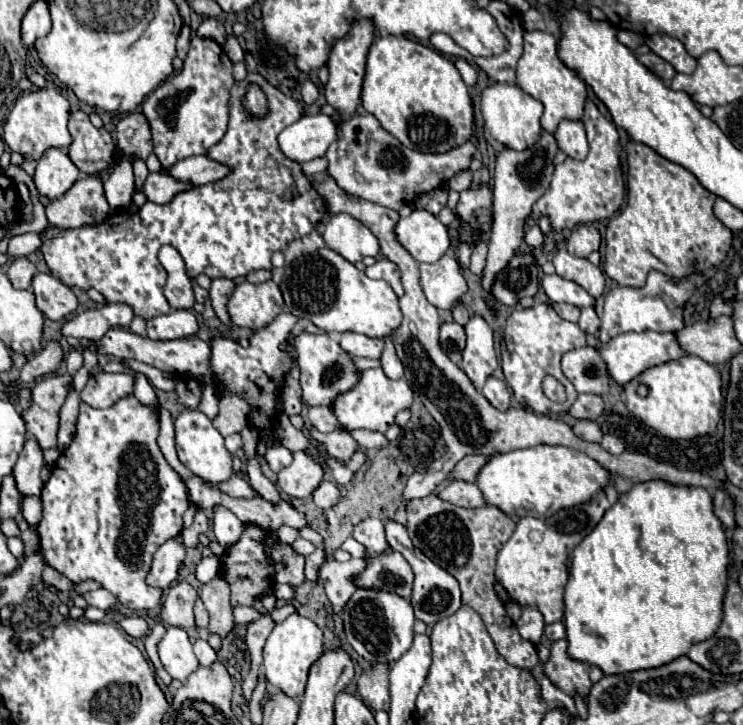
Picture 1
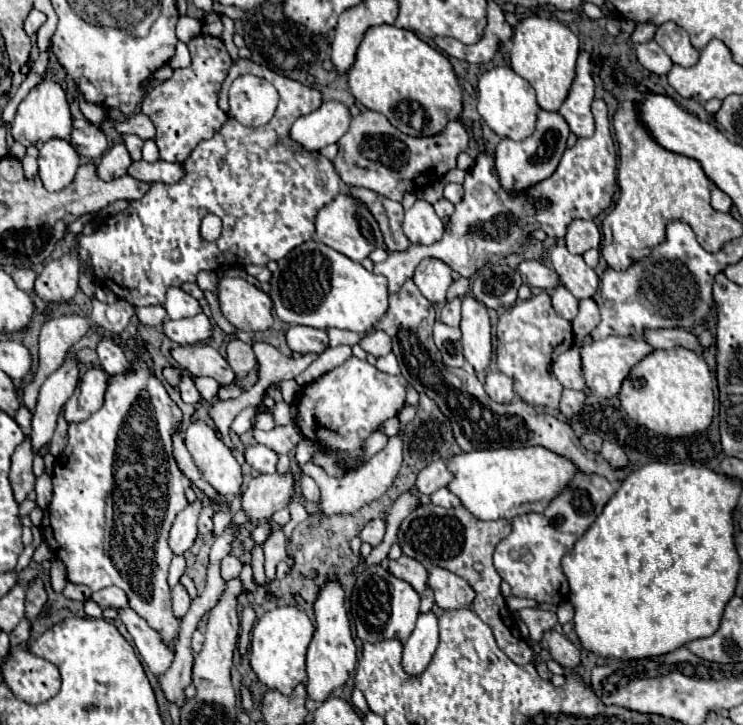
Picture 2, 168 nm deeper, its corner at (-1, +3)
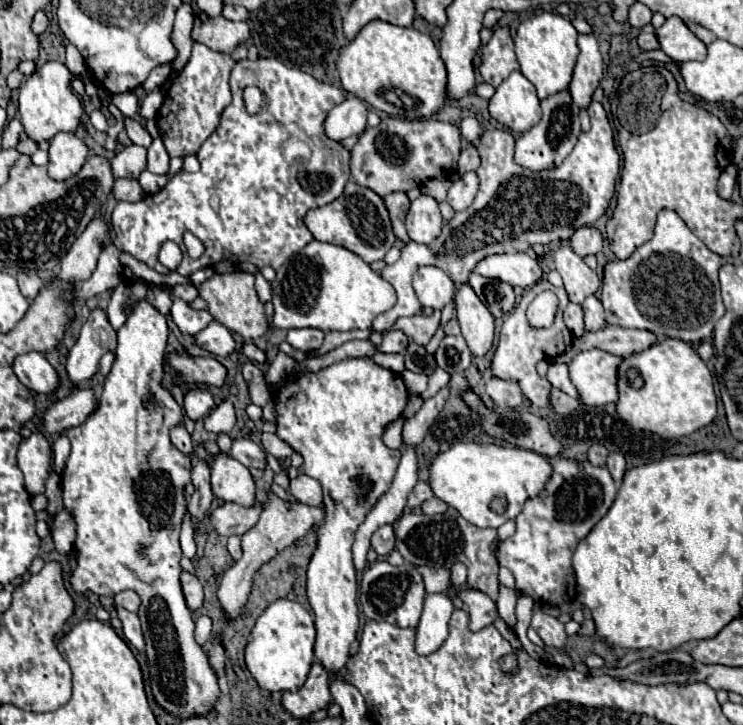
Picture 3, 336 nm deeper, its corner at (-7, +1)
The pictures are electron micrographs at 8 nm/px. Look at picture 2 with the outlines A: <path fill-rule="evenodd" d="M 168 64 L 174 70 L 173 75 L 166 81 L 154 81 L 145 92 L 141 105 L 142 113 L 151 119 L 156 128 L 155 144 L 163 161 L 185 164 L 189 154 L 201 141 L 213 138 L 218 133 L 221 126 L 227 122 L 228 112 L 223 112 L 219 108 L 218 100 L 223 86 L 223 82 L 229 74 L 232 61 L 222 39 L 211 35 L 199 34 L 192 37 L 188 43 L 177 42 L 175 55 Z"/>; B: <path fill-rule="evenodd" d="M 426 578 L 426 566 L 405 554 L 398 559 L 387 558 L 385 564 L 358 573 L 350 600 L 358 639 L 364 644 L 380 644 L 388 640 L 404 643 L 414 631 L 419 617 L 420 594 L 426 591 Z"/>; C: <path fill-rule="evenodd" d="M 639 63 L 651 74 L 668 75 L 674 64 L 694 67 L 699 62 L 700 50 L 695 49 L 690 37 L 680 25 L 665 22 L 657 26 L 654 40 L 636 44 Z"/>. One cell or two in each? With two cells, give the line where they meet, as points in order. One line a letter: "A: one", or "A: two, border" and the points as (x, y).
A: two, border (186, 43), (190, 55), (190, 63), (187, 66), (174, 70)
B: two, border (385, 564), (385, 567), (394, 576), (406, 581), (419, 594)
C: two, border (654, 39), (664, 52), (673, 64)

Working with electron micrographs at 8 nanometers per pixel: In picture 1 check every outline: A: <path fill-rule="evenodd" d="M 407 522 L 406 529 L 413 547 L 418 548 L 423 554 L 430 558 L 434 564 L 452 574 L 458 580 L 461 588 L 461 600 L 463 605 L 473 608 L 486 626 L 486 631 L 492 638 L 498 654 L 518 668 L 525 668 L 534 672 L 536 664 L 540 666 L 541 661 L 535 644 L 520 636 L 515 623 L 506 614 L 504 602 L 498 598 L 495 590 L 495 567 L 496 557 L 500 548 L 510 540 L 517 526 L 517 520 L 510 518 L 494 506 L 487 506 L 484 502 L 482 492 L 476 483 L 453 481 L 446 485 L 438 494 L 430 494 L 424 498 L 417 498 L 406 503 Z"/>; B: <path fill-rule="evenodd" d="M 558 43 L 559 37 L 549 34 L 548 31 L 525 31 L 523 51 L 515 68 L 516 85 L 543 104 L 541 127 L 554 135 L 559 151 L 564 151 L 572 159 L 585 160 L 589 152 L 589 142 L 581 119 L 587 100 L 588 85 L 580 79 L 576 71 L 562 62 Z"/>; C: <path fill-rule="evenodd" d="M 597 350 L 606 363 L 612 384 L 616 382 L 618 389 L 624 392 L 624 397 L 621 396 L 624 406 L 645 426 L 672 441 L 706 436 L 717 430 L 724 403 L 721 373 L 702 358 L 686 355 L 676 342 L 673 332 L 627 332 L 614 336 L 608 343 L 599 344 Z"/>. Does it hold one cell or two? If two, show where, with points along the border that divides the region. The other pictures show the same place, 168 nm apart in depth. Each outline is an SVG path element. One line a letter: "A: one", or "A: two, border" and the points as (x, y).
A: two, border (437, 494), (441, 499), (462, 507), (470, 508), (485, 505)
B: two, border (580, 120), (562, 119), (557, 124), (554, 134)
C: two, border (685, 355), (680, 355), (674, 359), (647, 367), (630, 379), (621, 389)

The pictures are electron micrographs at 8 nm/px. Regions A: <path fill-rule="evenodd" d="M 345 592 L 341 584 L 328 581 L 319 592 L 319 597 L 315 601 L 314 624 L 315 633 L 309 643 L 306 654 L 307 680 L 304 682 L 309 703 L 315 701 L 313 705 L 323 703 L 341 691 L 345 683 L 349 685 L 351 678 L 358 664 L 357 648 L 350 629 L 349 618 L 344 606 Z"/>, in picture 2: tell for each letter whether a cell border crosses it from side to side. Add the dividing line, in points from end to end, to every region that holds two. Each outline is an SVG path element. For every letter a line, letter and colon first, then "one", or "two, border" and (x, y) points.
A: one

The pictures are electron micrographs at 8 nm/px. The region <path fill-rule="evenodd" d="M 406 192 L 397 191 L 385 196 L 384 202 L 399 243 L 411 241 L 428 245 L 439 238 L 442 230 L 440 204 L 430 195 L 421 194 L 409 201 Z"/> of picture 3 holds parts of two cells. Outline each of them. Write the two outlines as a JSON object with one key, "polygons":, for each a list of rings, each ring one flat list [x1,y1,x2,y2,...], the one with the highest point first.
{"polygons":[[[397,191,385,196,384,202,392,223,393,232,397,236,399,243,406,244,410,237,406,231,406,216,408,208,410,207,409,197,406,192]],[[421,194,410,201,406,216,406,231,411,241,428,245,439,238,442,230,440,204,430,195]]]}

